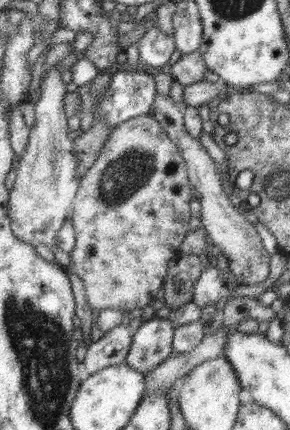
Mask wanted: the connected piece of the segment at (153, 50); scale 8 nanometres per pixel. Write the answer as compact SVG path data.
M153 26L142 35L137 43L139 58L151 71L167 68L170 55L174 53L175 39Z

